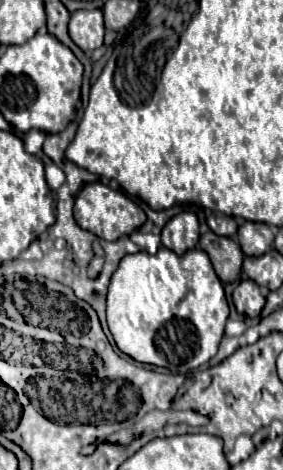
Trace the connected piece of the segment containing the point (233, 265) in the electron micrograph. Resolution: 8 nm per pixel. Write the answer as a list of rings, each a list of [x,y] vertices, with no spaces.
[[[207,231],[199,239],[199,247],[211,257],[211,263],[213,263],[221,281],[231,283],[239,277],[243,251],[233,239],[219,237],[213,231]]]

